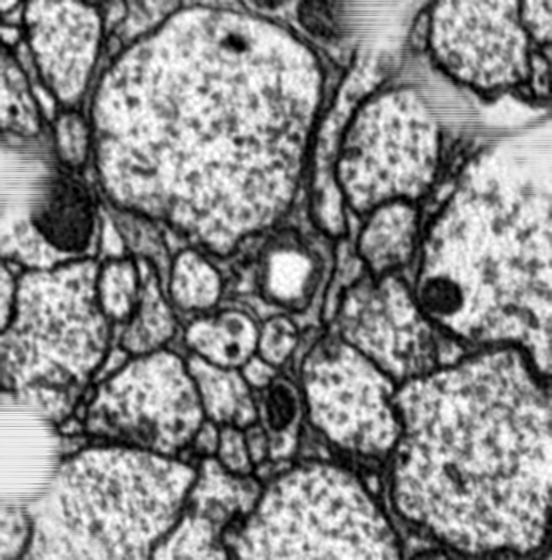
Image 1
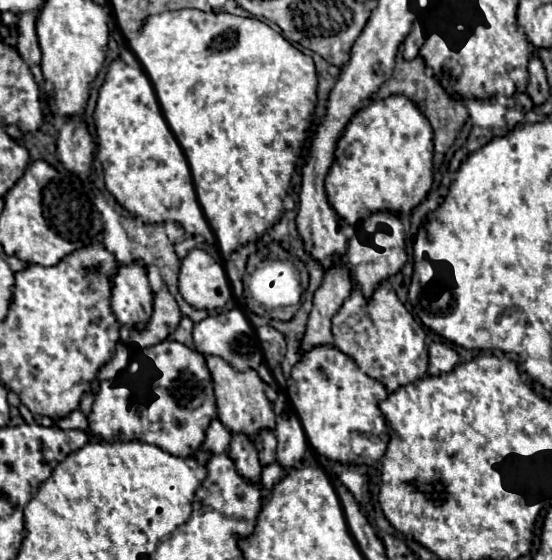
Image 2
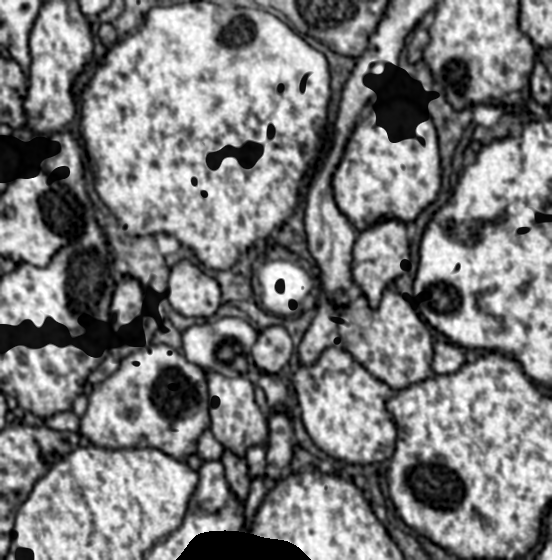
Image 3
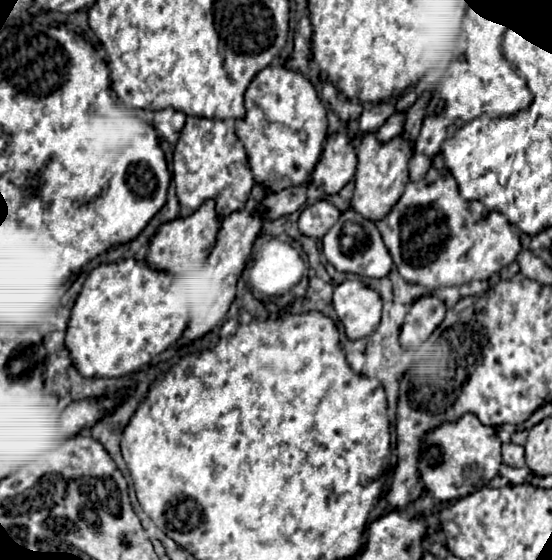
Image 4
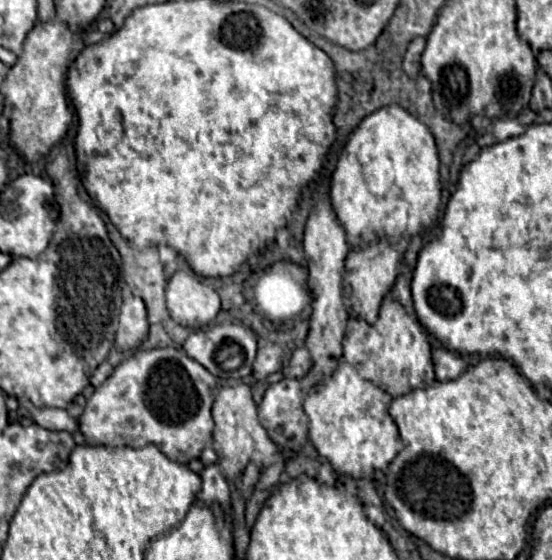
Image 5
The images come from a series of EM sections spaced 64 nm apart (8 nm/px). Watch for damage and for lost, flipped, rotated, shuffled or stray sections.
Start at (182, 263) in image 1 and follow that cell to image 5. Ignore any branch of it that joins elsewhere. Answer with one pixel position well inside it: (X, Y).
(191, 304)

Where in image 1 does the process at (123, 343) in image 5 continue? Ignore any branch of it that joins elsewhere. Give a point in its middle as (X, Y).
(118, 291)

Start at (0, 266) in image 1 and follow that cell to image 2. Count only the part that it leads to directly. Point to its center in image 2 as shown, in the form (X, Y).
(4, 287)

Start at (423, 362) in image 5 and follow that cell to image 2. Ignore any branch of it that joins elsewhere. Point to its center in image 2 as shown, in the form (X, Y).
(381, 334)

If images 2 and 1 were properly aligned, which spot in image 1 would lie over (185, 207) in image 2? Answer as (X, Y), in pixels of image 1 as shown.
(175, 212)

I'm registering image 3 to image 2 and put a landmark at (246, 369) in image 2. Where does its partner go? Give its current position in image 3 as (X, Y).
(235, 374)

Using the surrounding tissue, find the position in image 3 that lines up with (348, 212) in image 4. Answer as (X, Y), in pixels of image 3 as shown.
(248, 375)

